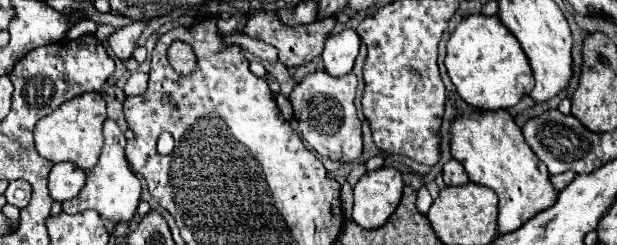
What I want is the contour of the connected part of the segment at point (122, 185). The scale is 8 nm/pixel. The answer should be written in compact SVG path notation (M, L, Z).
M106 120L104 122L104 136L106 136L106 146L102 148L100 152L100 158L98 158L98 164L86 174L86 186L82 192L86 192L88 188L96 188L96 186L104 186L106 188L106 202L84 202L82 196L78 196L76 200L72 202L62 202L62 208L64 212L68 214L78 214L78 212L84 212L88 208L94 208L96 212L100 212L100 216L108 218L108 220L114 220L114 222L120 222L120 220L132 220L132 216L136 214L136 208L138 208L138 202L140 202L140 180L134 176L134 172L128 168L128 162L124 158L124 146L126 146L126 138L122 134L122 130L118 128L118 124L114 120Z

